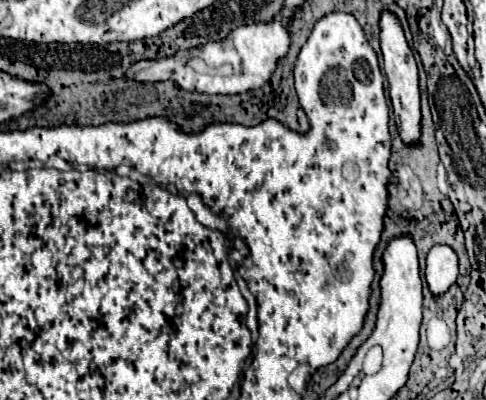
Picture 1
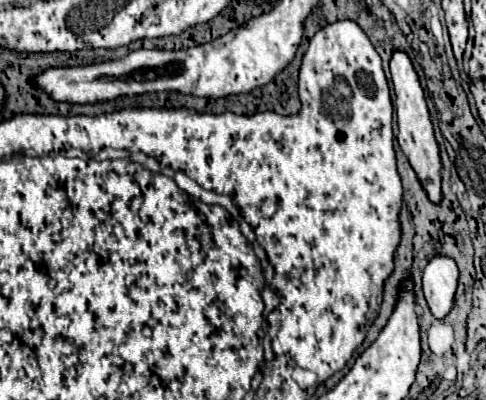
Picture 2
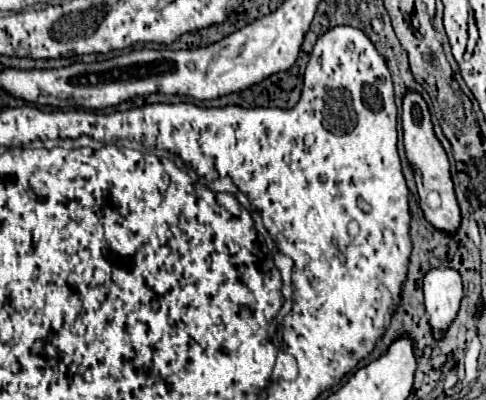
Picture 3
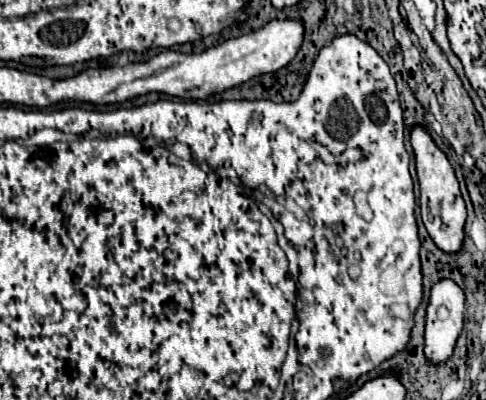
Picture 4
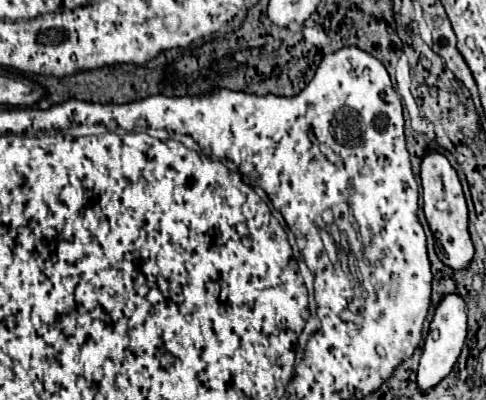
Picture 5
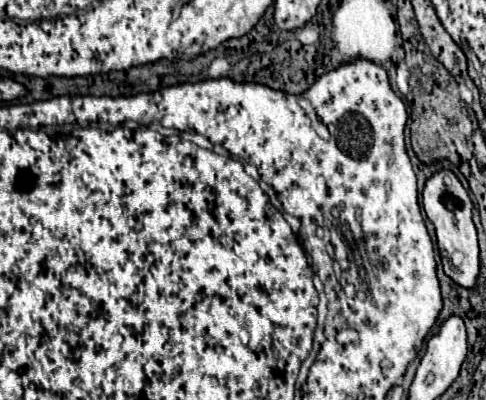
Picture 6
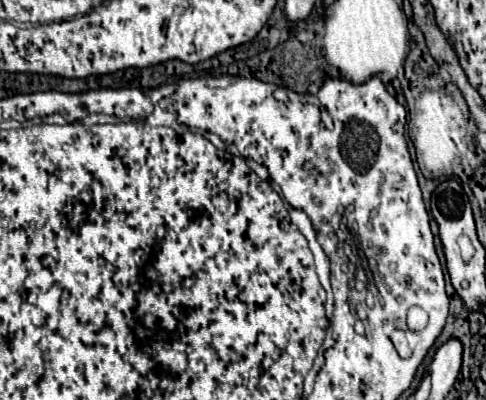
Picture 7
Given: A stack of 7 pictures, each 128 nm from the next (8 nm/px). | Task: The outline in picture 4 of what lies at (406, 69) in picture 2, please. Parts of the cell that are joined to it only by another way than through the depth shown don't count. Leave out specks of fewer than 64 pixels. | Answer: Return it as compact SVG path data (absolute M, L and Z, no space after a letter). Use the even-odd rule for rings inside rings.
M414 126L410 132L410 144L416 156L416 172L420 182L420 210L422 210L422 222L430 234L430 238L436 242L436 246L444 252L458 252L464 240L464 220L466 220L466 206L460 196L458 180L454 176L454 170L446 158L446 154L434 144L432 136L424 126Z

